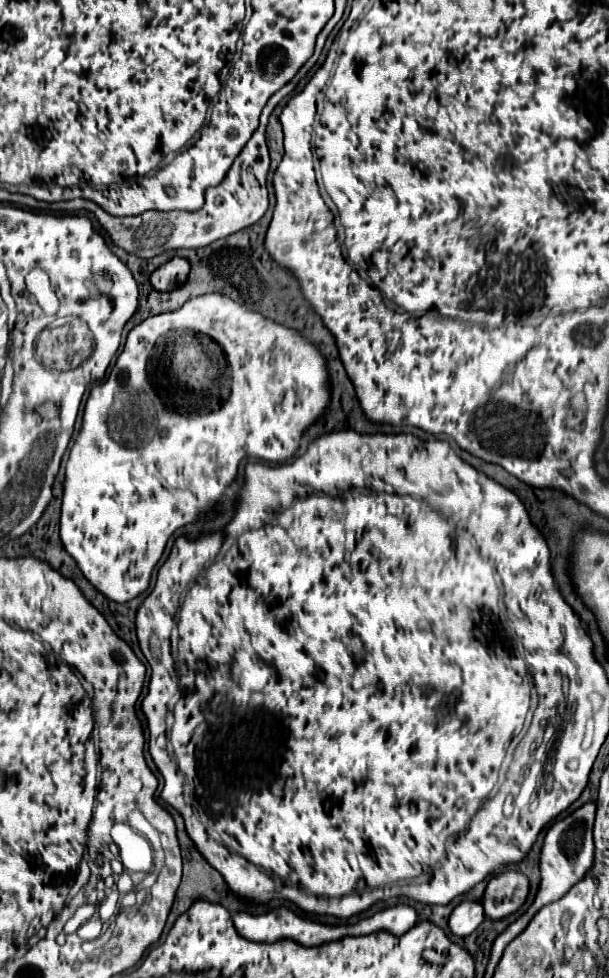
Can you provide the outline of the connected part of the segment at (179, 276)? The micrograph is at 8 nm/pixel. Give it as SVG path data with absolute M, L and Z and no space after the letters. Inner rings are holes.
M174 256L170 262L160 266L152 274L150 282L152 282L152 286L156 286L156 290L174 290L186 282L188 272L190 272L190 262L186 258Z

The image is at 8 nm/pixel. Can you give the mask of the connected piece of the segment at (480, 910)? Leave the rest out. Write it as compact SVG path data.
M464 900L464 902L460 902L460 904L454 908L454 912L450 914L448 924L450 924L452 934L456 934L456 936L468 936L468 934L472 934L484 920L486 920L486 916L484 916L484 906L482 906L482 902L480 902L480 900L478 900L478 902Z

